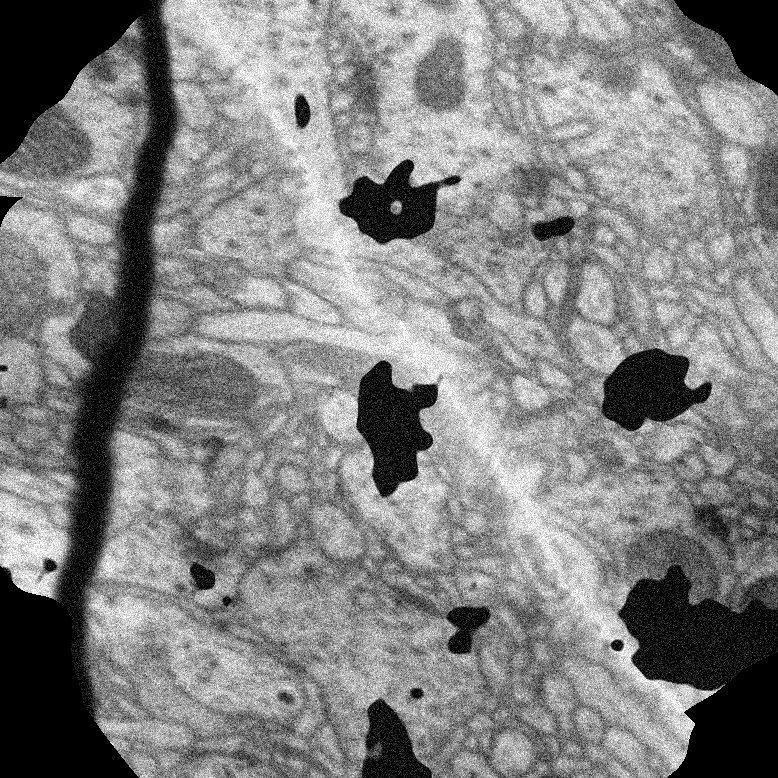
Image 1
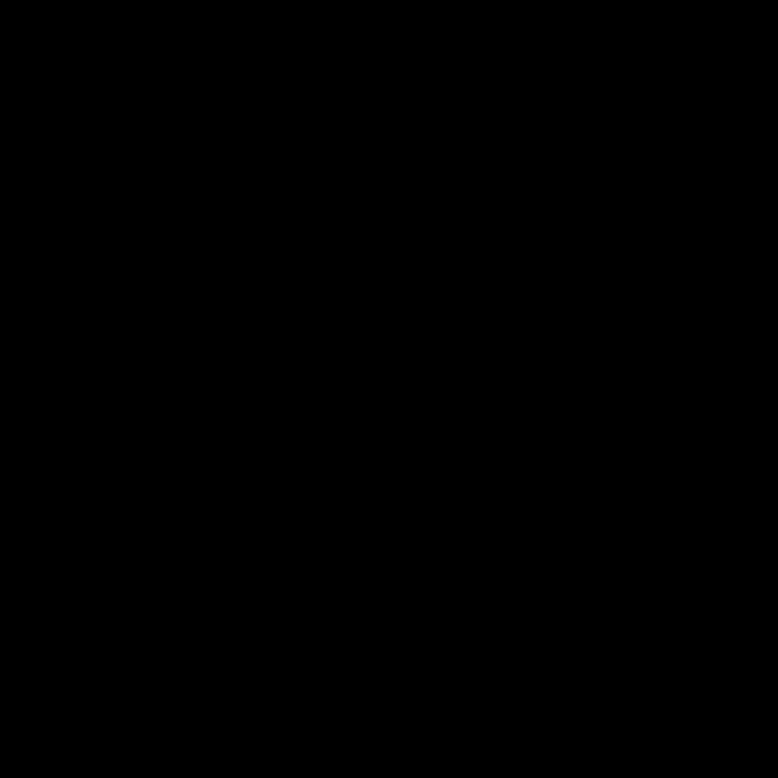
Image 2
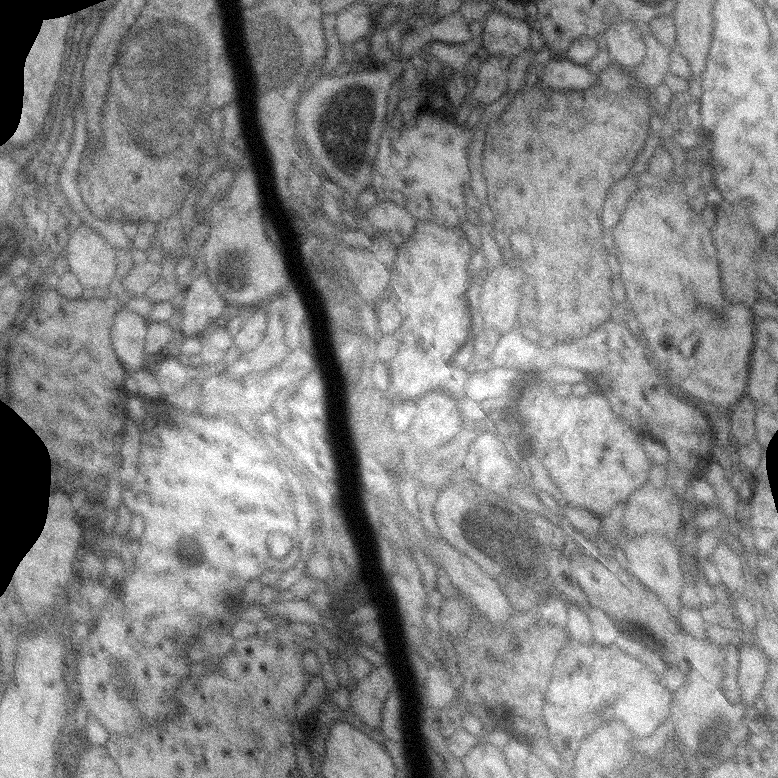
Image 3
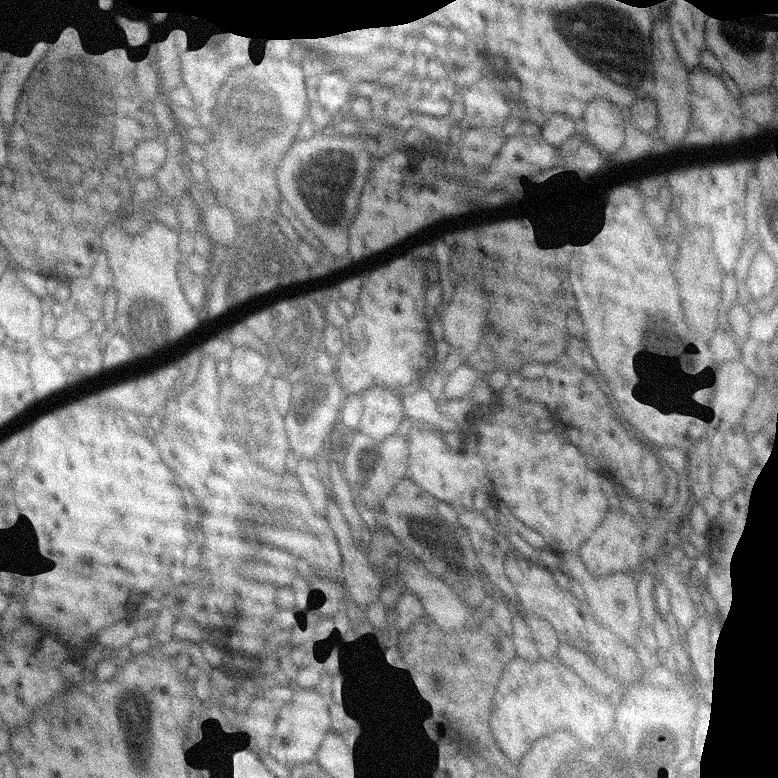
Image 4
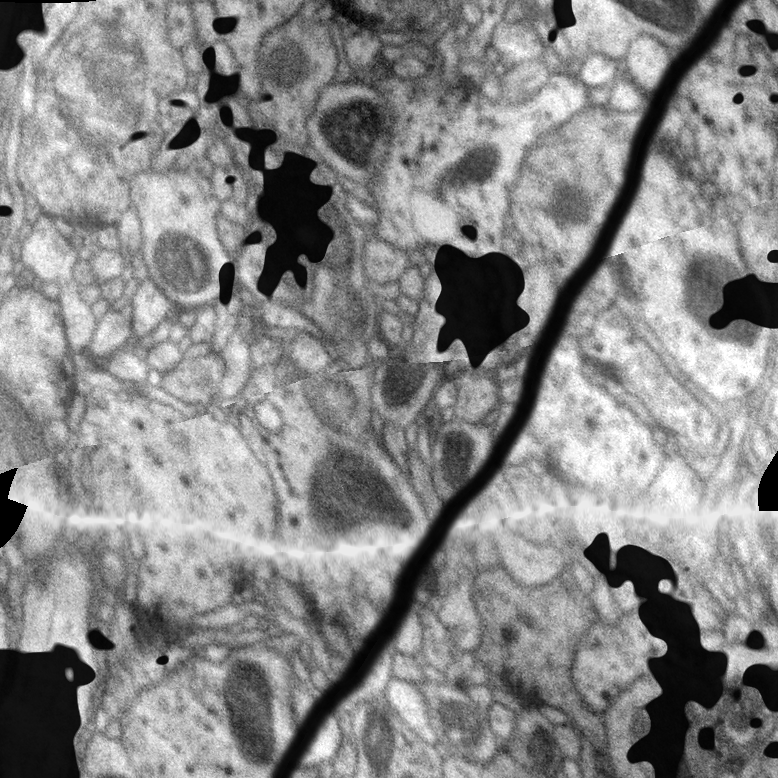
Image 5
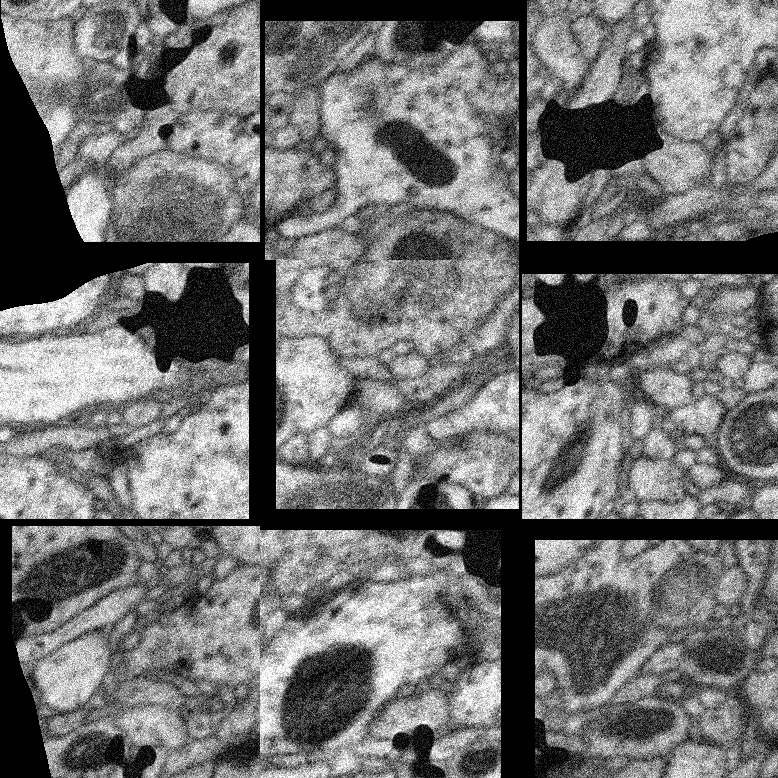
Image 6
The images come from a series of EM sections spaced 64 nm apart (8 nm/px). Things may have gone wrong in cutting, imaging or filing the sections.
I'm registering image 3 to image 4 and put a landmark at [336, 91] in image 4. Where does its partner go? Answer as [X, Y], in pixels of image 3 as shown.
[350, 25]

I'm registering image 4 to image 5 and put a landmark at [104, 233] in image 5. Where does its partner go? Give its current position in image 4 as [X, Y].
[73, 288]

